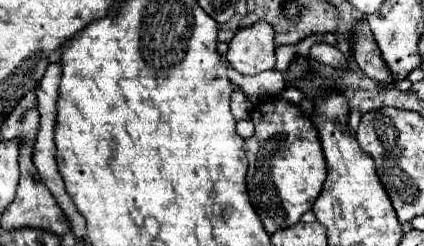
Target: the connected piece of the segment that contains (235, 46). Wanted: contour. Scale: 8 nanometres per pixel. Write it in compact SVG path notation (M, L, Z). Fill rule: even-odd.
M259 22L249 30L237 30L235 38L229 42L227 62L239 74L259 74L265 70L273 70L273 28L267 22Z

